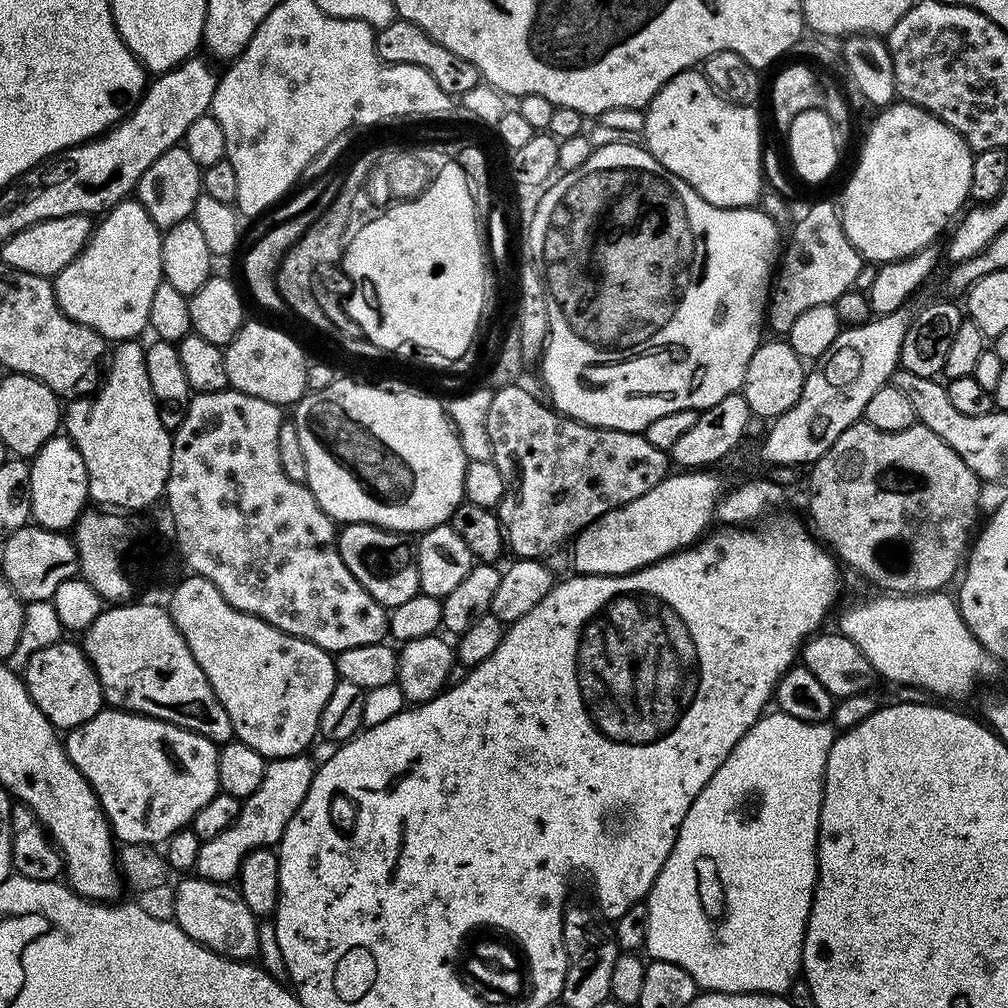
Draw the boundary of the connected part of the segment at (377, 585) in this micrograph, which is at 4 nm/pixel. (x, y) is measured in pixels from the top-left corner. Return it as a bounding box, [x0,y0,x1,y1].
[338,524,420,610]

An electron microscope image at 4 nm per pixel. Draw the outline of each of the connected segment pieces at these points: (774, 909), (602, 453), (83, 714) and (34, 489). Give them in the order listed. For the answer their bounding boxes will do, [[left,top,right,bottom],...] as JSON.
[[646,710,834,994],[486,383,670,558],[22,642,106,730],[28,435,90,533]]

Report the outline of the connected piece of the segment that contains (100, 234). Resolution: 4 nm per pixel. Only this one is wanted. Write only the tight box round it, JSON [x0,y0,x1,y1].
[54,198,164,341]

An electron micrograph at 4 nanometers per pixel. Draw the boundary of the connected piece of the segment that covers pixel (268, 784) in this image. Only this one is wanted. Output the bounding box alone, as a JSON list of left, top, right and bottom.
[196,754,313,884]

